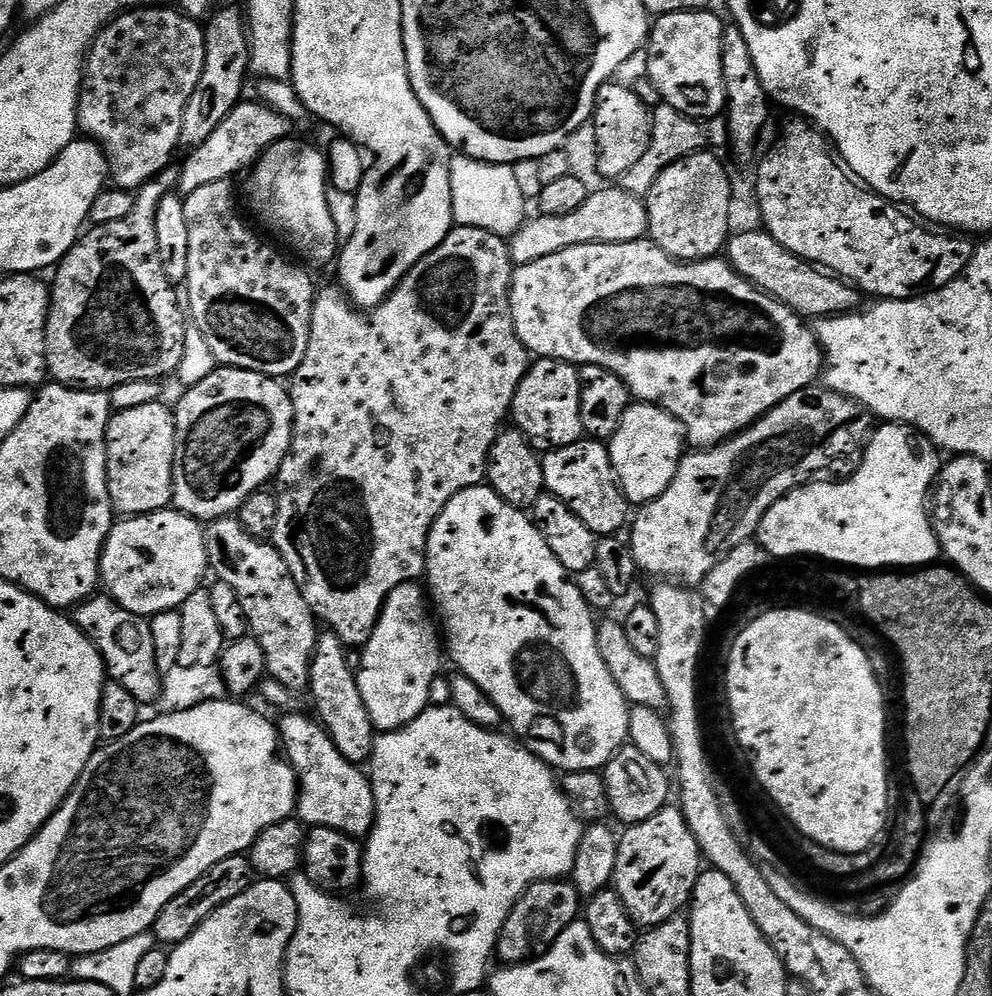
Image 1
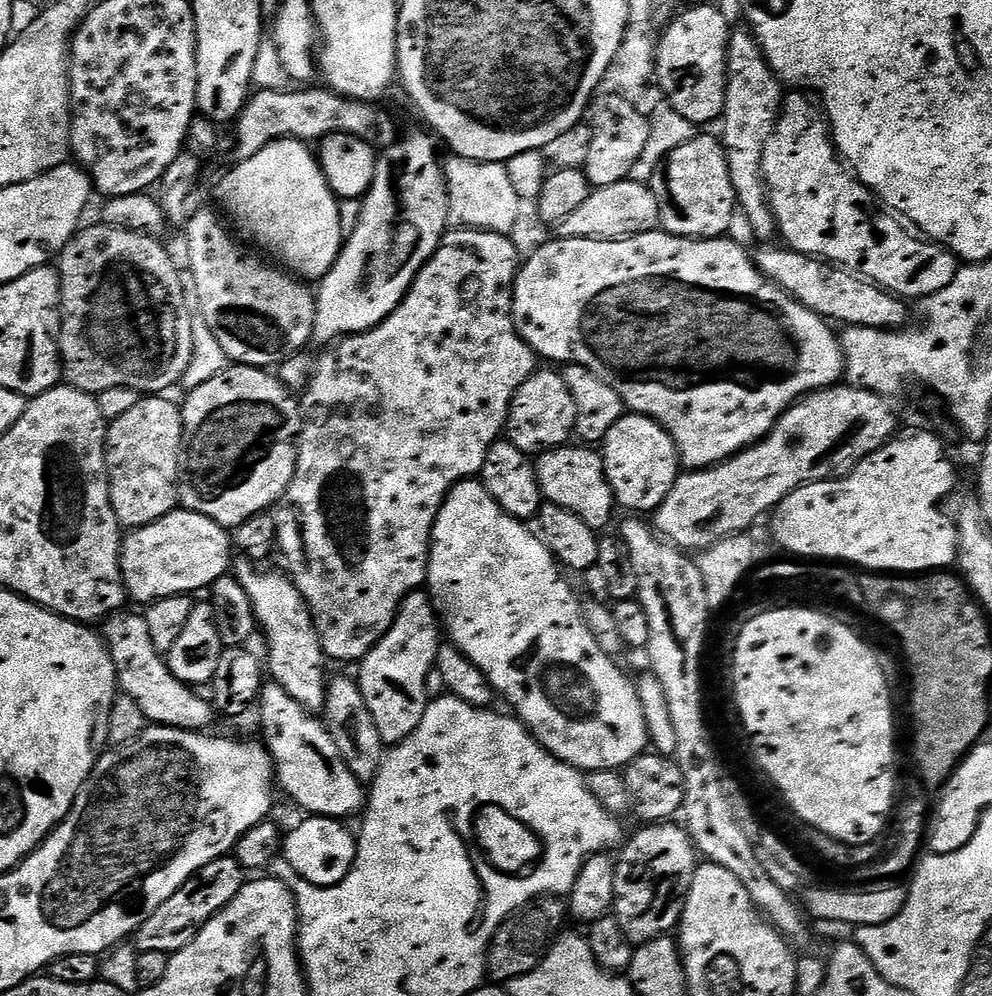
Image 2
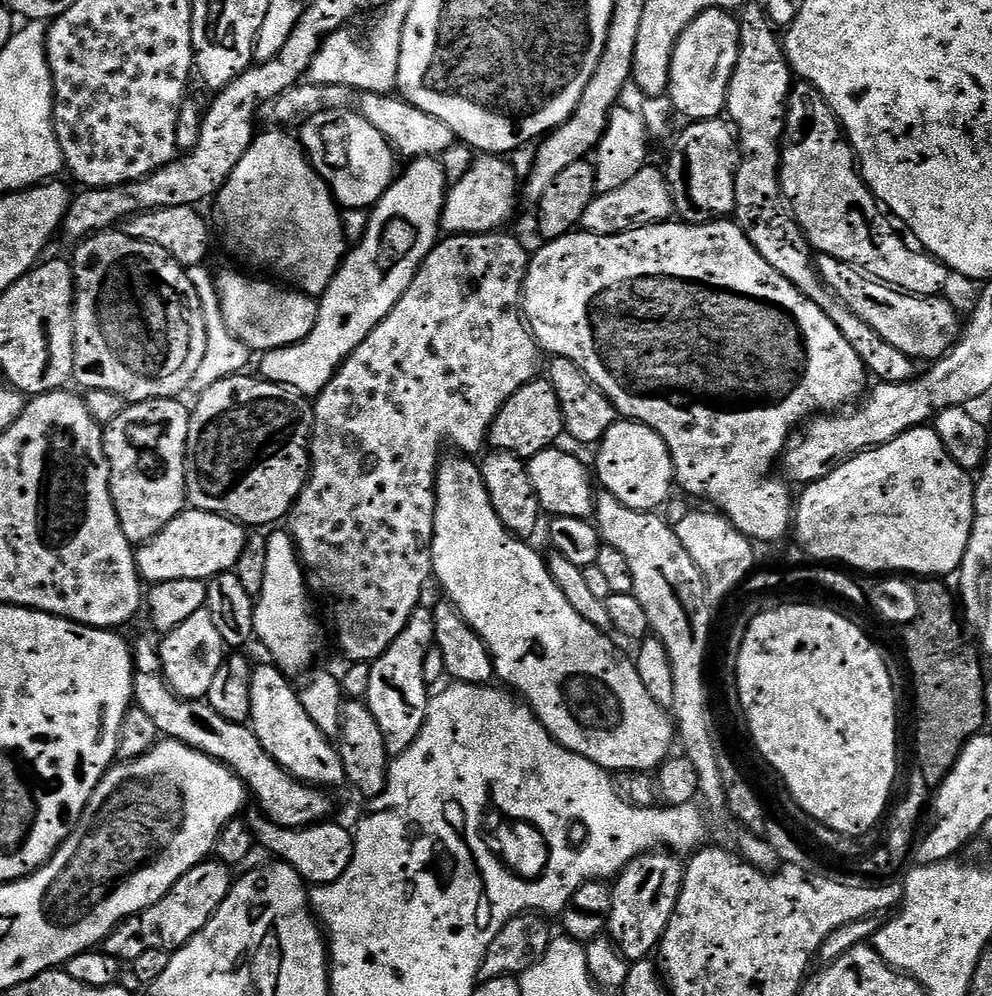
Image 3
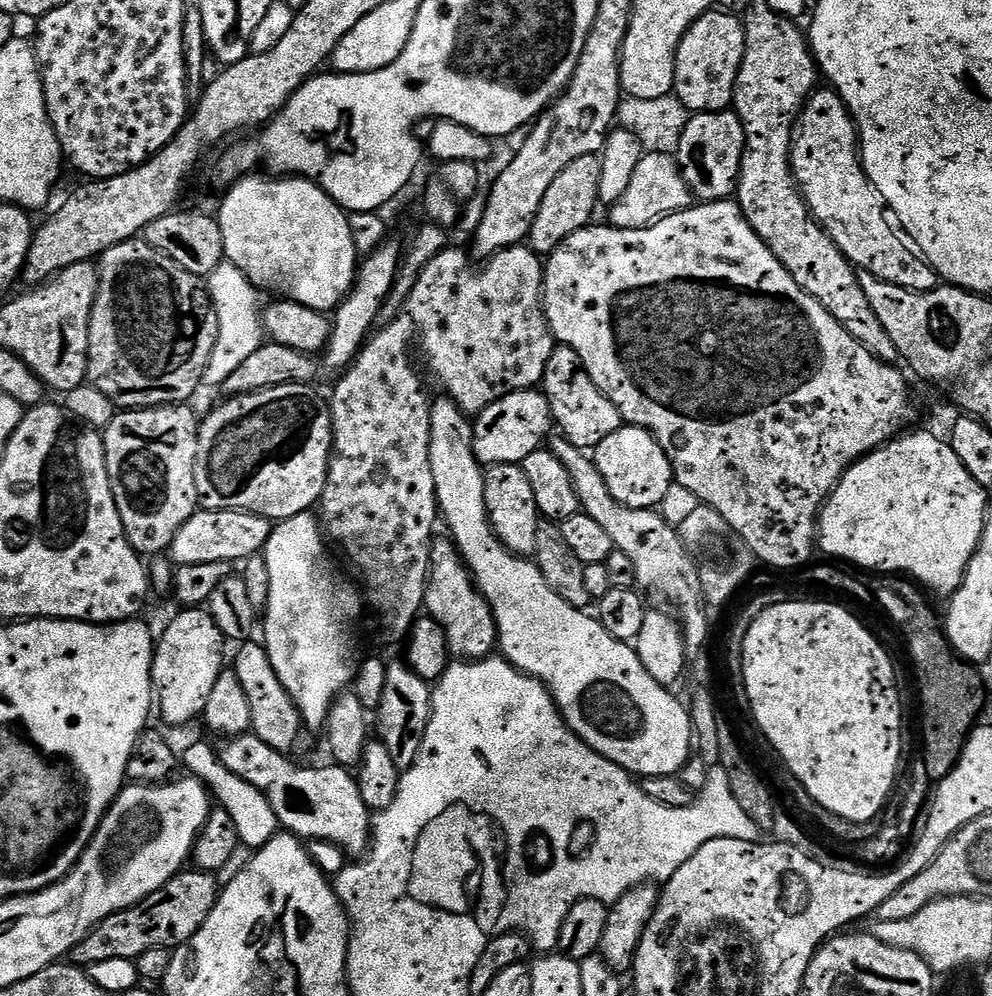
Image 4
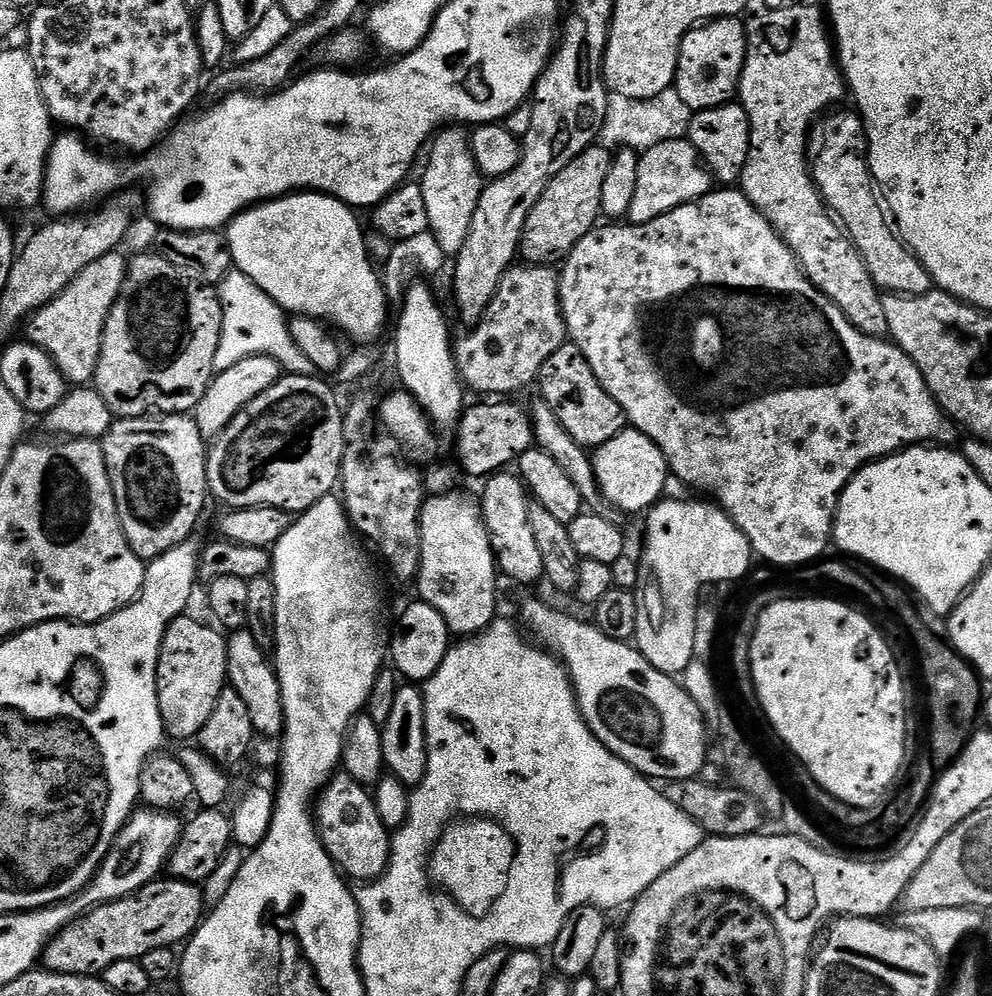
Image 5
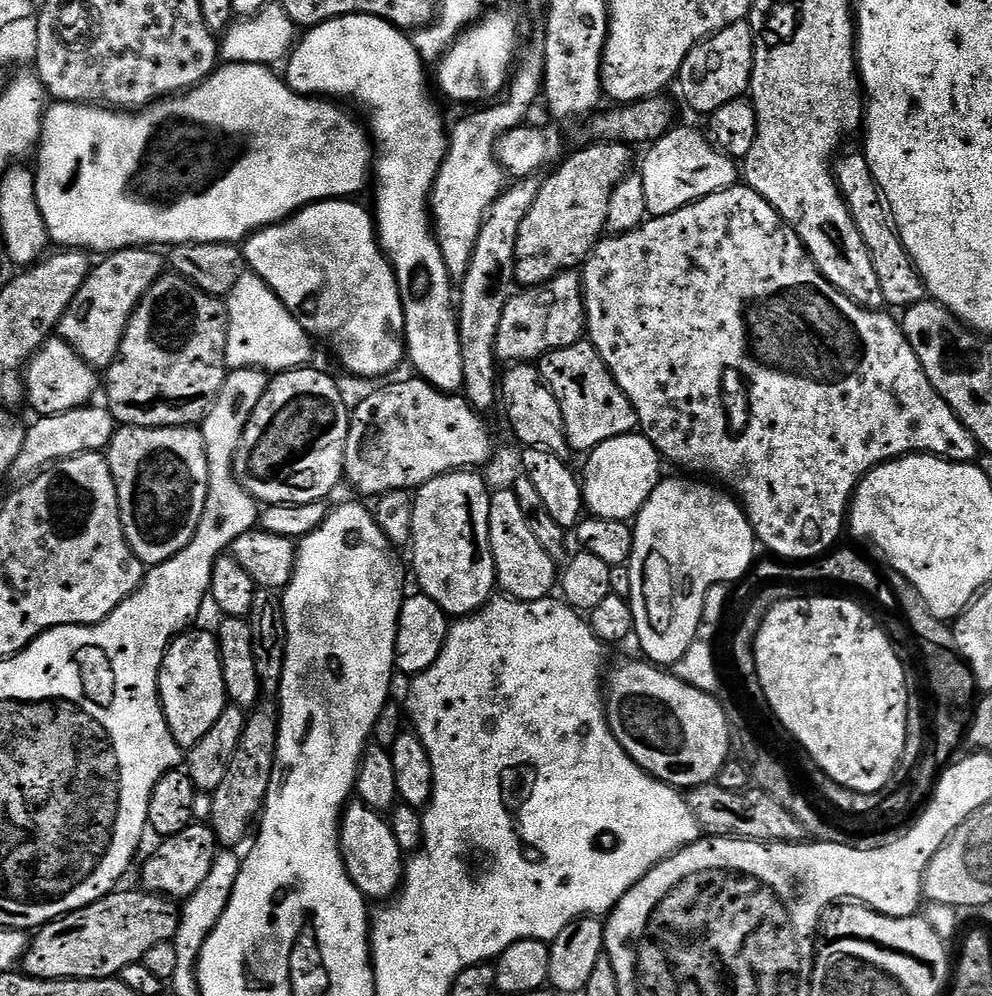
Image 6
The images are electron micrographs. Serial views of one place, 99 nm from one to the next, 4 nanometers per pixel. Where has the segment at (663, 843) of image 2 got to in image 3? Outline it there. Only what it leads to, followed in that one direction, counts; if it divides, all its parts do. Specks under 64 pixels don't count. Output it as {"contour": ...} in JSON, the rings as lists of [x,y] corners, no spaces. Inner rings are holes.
{"contour":[[[668,850],[643,852],[615,877],[606,932],[629,962],[649,959],[659,949],[682,890],[685,865],[680,860]]]}

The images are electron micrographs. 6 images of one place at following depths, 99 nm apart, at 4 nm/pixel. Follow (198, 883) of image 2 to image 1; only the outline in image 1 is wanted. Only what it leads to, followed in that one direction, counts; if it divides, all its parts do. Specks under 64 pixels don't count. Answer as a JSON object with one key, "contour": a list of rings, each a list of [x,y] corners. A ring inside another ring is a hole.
{"contour":[[[247,855],[231,856],[218,862],[209,872],[202,874],[198,882],[186,886],[182,894],[166,902],[154,925],[155,939],[164,946],[181,944],[183,940],[190,938],[190,934],[194,934],[194,930],[198,930],[198,926],[202,926],[202,922],[206,922],[206,918],[210,918],[210,914],[214,914],[226,902],[238,898],[238,894],[245,892],[257,879],[252,861]]]}

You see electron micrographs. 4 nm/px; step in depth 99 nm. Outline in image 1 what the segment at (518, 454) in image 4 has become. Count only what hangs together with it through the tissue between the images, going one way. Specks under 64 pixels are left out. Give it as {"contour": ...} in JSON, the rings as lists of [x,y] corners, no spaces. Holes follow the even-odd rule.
{"contour":[[[540,358],[529,367],[514,394],[511,423],[537,450],[570,446],[584,436],[580,413],[580,373],[567,360]]]}

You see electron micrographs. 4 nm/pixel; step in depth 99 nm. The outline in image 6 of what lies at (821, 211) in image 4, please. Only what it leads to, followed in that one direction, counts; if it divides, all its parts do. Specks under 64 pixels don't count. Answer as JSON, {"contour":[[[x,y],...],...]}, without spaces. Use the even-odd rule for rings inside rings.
{"contour":[[[863,151],[846,152],[834,164],[836,184],[840,187],[841,196],[848,203],[858,234],[862,234],[862,242],[866,242],[866,250],[870,250],[874,274],[878,274],[878,286],[882,286],[885,305],[889,309],[897,310],[914,306],[926,299],[924,279],[920,277],[915,262],[909,258],[907,249],[900,241],[898,225],[894,222],[892,213],[892,201],[886,198],[884,189],[875,179],[875,173],[870,170]]]}

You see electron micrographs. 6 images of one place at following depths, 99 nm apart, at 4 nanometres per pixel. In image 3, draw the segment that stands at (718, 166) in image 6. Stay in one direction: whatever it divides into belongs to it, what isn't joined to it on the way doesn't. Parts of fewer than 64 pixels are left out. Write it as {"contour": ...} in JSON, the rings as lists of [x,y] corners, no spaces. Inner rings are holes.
{"contour":[[[645,166],[626,182],[626,186],[618,186],[618,190],[601,192],[586,206],[586,214],[582,221],[583,231],[593,232],[599,236],[617,236],[635,228],[645,228],[647,224],[668,222],[674,216],[672,190],[668,186],[667,175],[653,166]]]}

